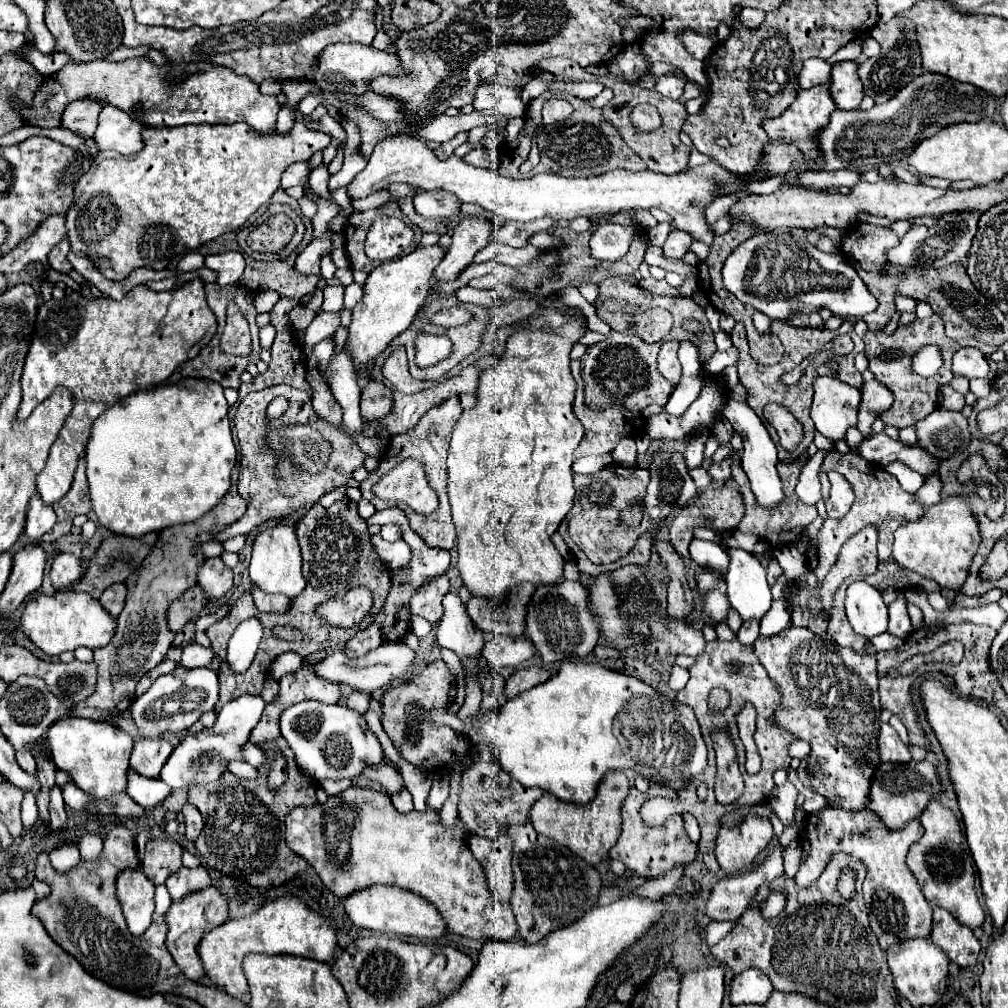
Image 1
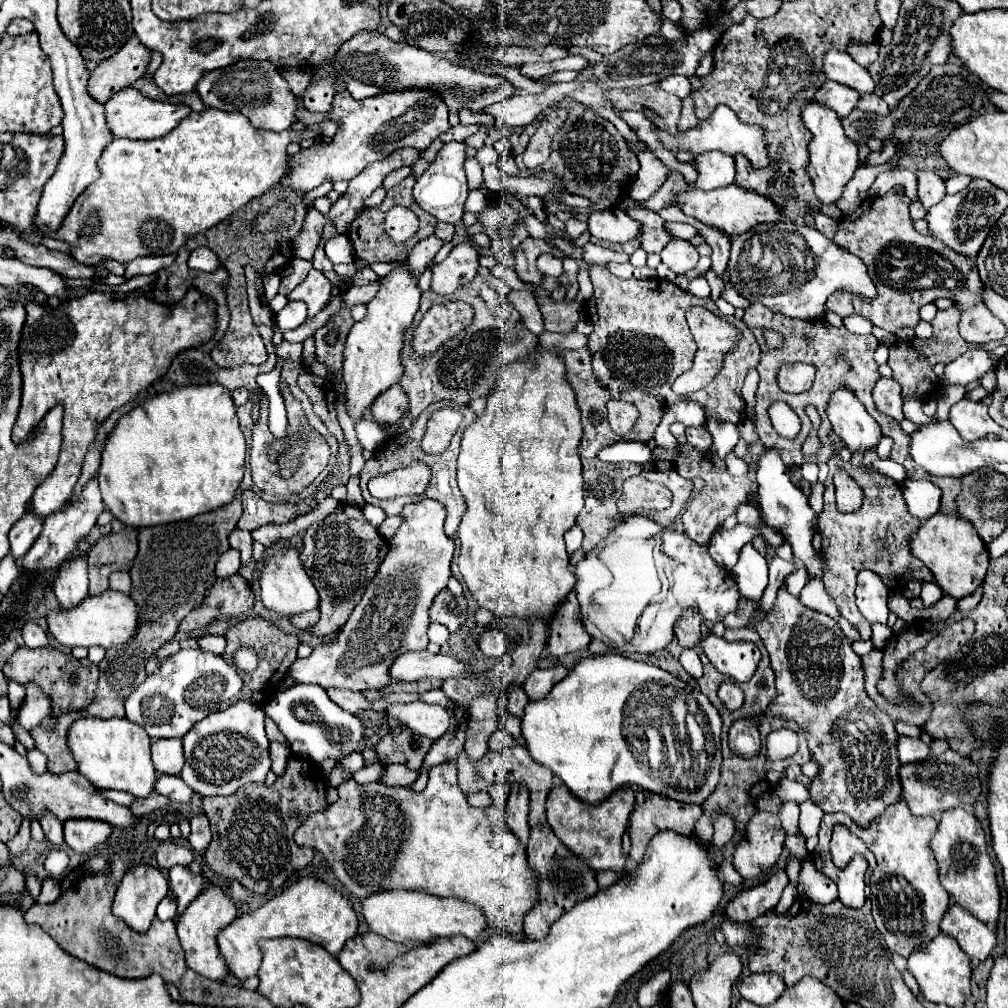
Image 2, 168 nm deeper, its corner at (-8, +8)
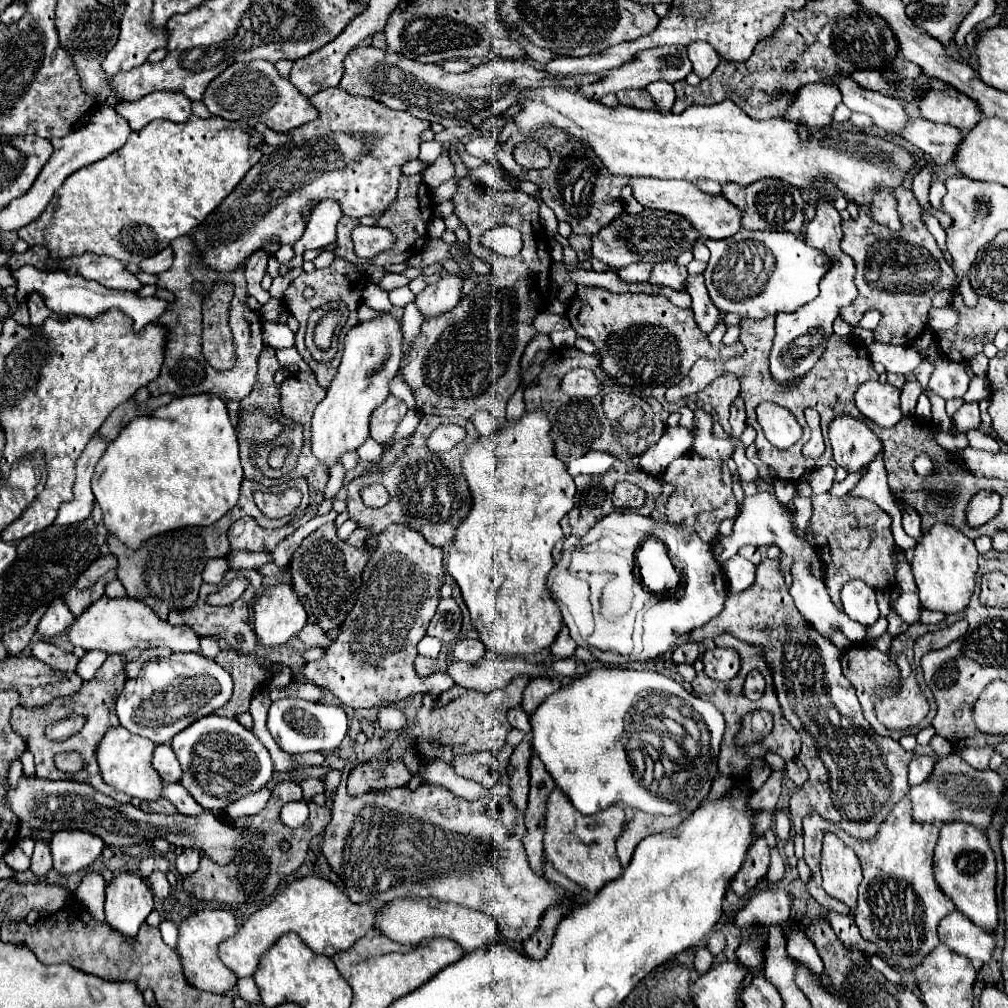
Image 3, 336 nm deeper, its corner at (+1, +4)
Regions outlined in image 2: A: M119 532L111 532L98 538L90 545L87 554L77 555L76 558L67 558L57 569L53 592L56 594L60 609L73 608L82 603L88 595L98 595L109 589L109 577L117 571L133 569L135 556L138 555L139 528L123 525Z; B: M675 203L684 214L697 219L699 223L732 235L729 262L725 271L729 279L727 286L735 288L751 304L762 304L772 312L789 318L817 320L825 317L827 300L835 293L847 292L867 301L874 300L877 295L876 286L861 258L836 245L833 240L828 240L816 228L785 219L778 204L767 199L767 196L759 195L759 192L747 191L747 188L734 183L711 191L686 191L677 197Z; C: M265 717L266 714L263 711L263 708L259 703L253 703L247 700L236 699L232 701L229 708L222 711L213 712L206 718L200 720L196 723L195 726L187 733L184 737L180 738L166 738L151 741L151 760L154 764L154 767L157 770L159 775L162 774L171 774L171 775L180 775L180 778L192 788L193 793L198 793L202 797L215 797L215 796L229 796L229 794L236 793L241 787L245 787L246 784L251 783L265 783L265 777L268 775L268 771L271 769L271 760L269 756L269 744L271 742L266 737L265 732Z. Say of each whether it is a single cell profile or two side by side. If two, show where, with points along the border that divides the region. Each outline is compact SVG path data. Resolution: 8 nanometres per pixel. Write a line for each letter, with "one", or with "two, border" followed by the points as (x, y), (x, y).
A: two, border (86, 554), (87, 574), (89, 594)
B: two, border (784, 218), (773, 222), (758, 223), (742, 233), (732, 235)
C: two, border (182, 737), (184, 762), (179, 771), (180, 774)

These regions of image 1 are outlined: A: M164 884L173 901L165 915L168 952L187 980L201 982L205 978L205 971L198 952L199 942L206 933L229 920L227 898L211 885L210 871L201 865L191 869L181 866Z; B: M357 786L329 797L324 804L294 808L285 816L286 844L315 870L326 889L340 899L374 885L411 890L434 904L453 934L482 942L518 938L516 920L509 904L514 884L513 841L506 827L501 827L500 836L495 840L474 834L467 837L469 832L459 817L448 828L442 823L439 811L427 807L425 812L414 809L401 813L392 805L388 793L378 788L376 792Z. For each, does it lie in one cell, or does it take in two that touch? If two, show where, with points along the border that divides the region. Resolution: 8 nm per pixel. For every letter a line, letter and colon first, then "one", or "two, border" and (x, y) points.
A: two, border (211, 886), (193, 891), (184, 898), (173, 901)
B: two, border (467, 837), (466, 843), (469, 850), (483, 867), (493, 895), (499, 901), (508, 903)

